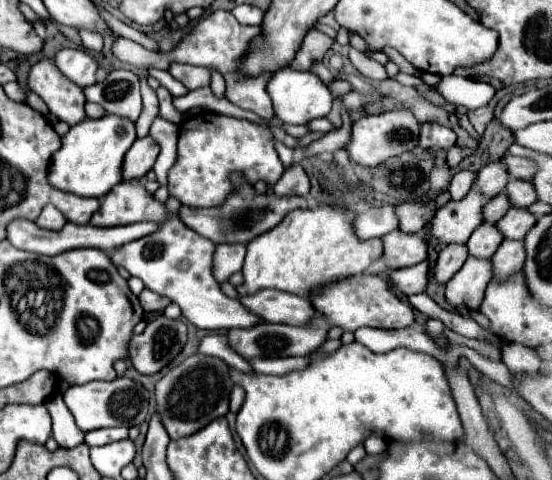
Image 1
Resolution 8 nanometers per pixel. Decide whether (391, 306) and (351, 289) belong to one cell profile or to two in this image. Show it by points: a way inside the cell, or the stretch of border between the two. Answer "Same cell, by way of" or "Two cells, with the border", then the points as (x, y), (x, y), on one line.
Same cell, by way of (371, 292)

